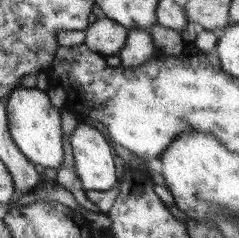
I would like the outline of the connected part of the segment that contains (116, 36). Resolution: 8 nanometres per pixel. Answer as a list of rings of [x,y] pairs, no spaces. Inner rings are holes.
[[[107,17],[97,19],[85,30],[84,44],[104,57],[117,55],[127,41],[128,30]]]

